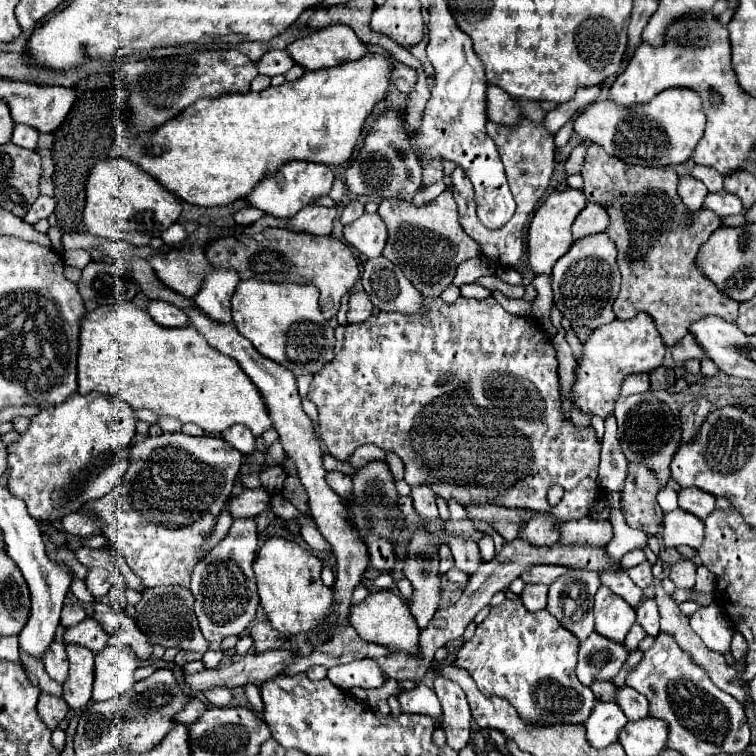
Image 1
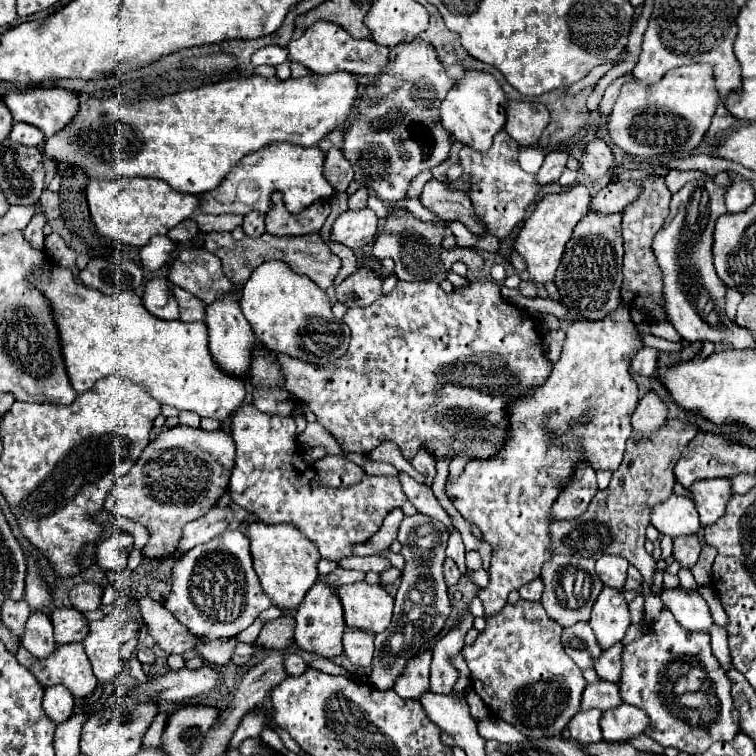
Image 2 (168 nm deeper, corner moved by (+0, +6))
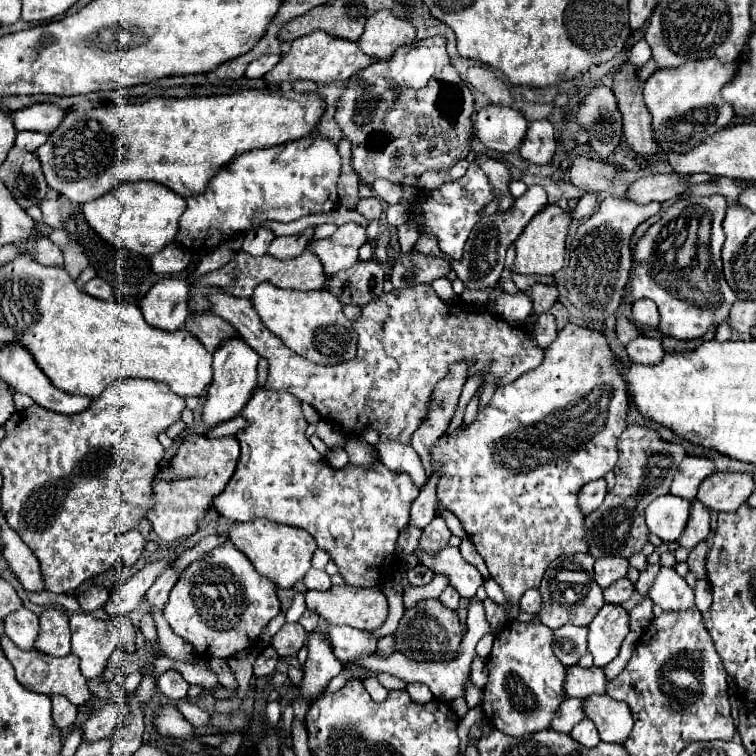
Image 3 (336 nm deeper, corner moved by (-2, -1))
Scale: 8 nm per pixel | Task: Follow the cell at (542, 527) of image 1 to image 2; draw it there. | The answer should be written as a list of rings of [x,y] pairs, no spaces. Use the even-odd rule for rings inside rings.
[[[582,462],[574,472],[574,478],[570,480],[570,486],[554,502],[554,520],[568,520],[582,514],[596,492],[596,472],[586,462]]]

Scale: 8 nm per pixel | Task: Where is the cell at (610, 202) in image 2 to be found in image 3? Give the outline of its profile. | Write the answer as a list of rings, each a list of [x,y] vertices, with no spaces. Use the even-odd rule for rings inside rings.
[[[646,175],[636,179],[626,189],[626,199],[634,203],[650,203],[650,201],[670,201],[686,191],[688,177],[678,179],[676,175]]]

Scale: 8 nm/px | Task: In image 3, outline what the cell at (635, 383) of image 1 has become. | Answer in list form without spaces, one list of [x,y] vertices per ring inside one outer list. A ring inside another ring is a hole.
[[[640,337],[636,341],[628,343],[628,357],[632,363],[642,363],[642,365],[654,365],[664,359],[664,349],[658,339],[652,337]]]

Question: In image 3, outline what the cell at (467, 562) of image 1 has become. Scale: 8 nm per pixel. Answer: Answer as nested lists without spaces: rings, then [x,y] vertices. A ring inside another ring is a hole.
[[[380,439],[376,451],[380,455],[380,461],[390,471],[404,471],[404,473],[408,473],[412,477],[412,483],[416,483],[418,489],[422,489],[426,485],[428,477],[424,473],[424,467],[420,463],[418,453],[412,447],[402,445],[398,441],[384,441],[384,439]]]

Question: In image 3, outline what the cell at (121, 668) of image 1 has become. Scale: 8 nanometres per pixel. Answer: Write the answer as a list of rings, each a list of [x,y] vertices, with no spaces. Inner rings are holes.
[[[76,613],[70,617],[72,653],[80,657],[80,669],[86,679],[100,677],[120,639],[116,627],[110,621],[96,619],[88,613]]]

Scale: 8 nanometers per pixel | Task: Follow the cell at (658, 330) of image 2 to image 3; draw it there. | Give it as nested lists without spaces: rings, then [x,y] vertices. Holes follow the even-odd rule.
[[[618,315],[618,327],[616,327],[616,333],[618,333],[622,345],[628,345],[632,339],[638,339],[638,337],[642,335],[642,333],[638,331],[638,327],[636,327],[630,319],[626,319],[624,315]]]

